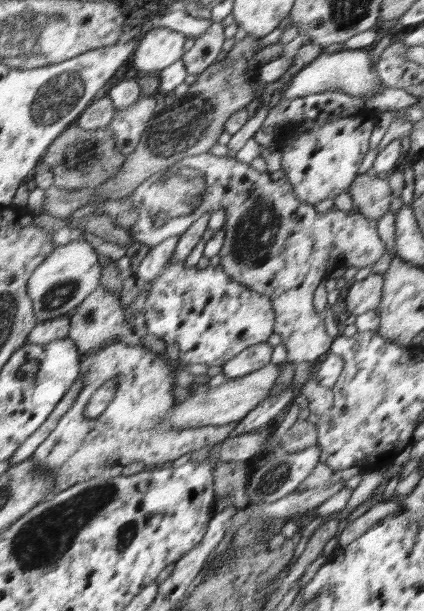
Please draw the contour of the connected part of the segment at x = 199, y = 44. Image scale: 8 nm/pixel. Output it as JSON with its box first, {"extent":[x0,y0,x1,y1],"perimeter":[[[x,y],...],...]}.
{"extent":[181,20,225,75],"perimeter":[[[214,20],[212,26],[202,36],[197,37],[191,49],[183,53],[181,59],[186,65],[187,74],[200,75],[214,64],[225,39],[223,28],[220,20]]]}

